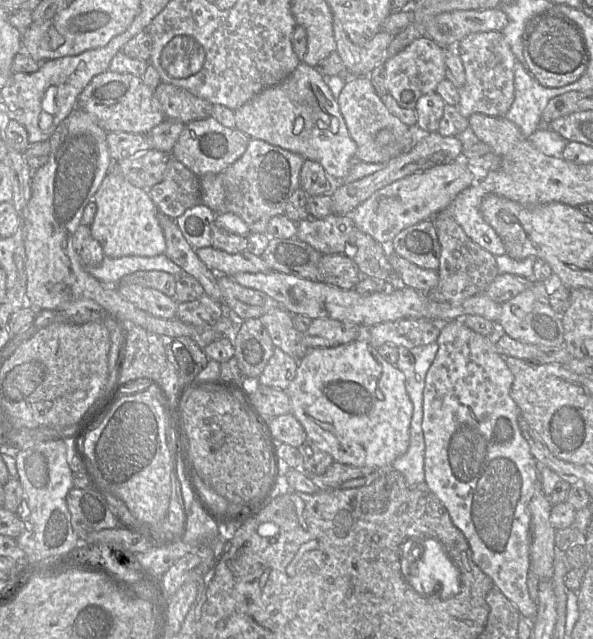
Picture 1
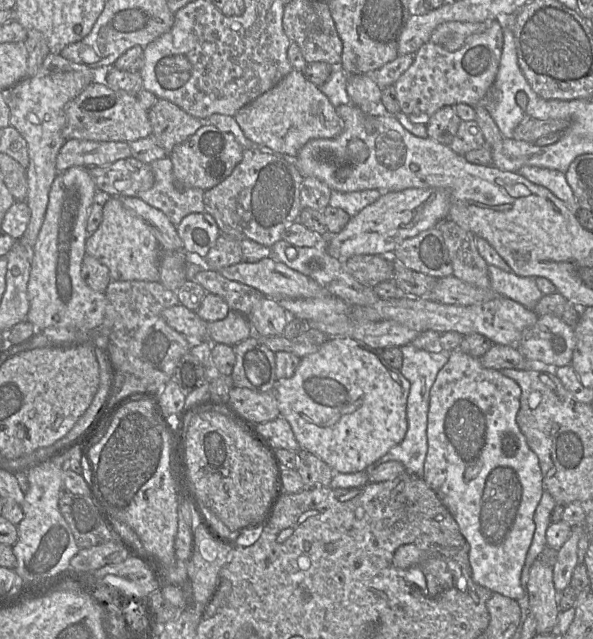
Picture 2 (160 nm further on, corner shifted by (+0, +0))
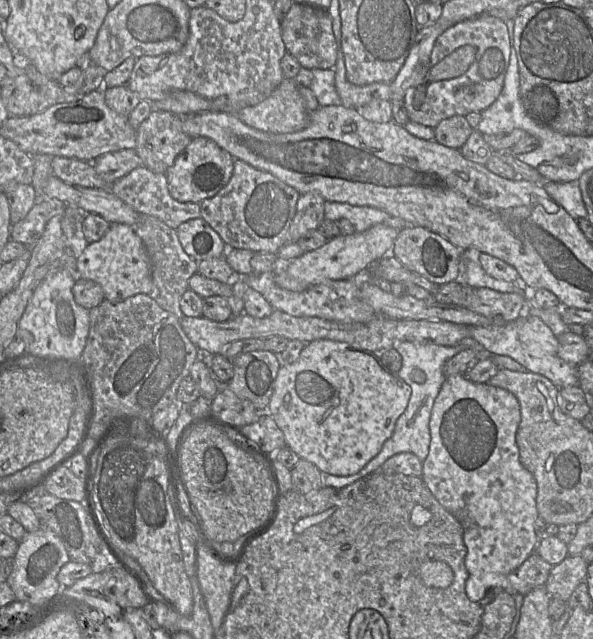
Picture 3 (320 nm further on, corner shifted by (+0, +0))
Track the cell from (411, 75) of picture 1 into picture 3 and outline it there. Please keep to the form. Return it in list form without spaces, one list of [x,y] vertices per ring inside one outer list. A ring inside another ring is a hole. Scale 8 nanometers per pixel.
[[[481,14],[444,31],[435,41],[431,52],[429,70],[418,85],[410,87],[404,96],[404,105],[411,122],[435,128],[442,120],[471,112],[481,113],[489,107],[502,91],[510,61],[510,40],[506,21]]]

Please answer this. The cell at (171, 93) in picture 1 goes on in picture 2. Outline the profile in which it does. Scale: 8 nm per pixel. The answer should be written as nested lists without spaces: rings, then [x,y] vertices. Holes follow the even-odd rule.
[[[158,99],[148,110],[152,134],[156,142],[167,152],[193,135],[206,122],[195,118],[176,104]]]

